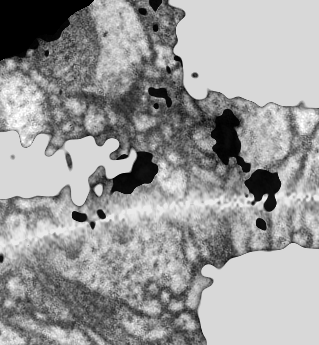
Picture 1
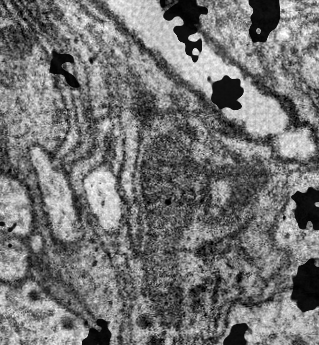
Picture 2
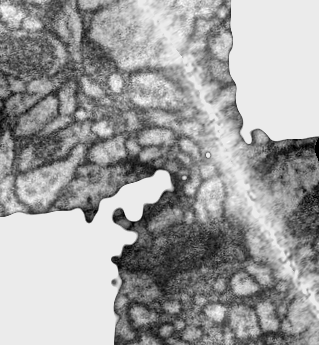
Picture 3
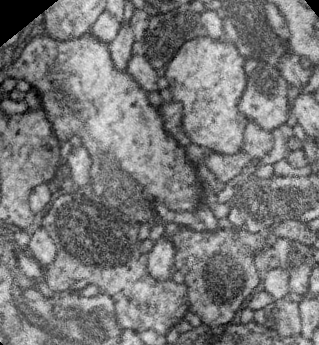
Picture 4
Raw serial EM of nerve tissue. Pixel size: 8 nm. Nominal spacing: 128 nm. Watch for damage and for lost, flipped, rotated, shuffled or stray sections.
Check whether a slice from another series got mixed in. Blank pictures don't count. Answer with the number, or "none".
2

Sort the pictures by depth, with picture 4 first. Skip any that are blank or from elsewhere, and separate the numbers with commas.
4, 1, 3

